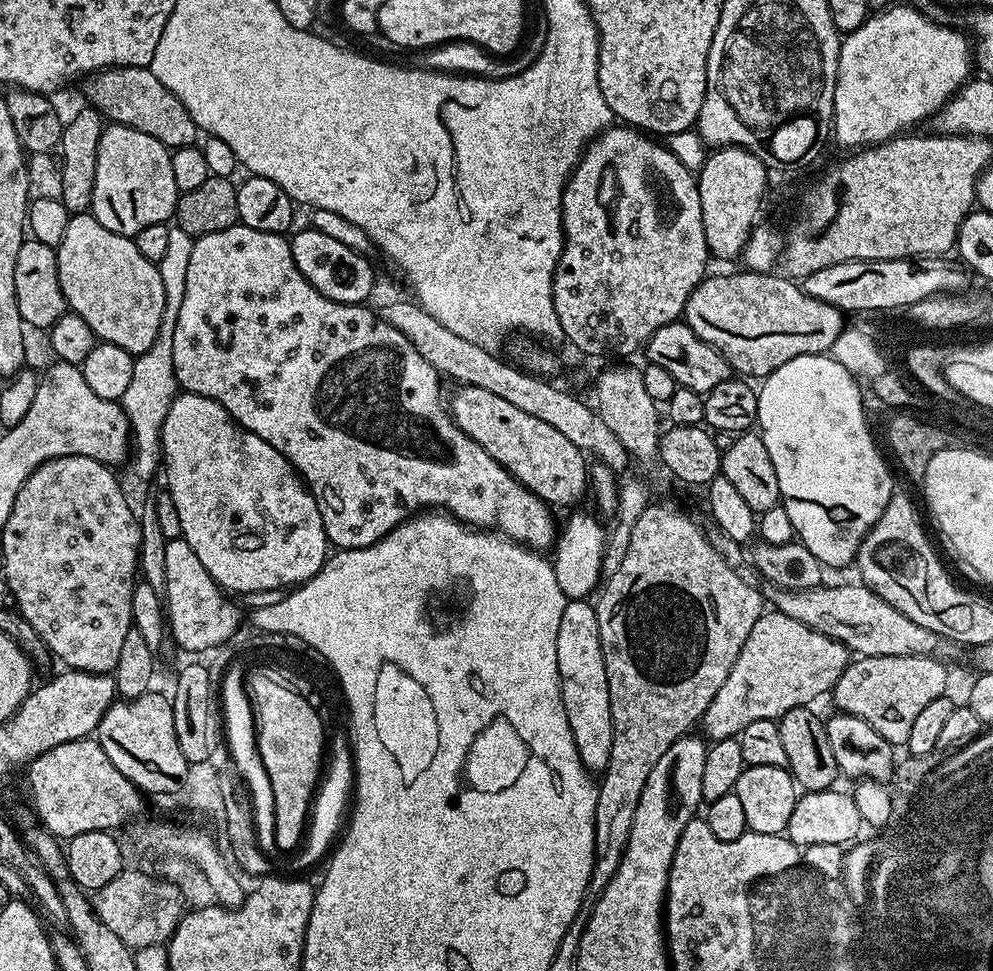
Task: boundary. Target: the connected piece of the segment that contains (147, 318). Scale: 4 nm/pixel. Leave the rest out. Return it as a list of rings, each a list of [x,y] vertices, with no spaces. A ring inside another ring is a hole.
[[[84,210],[69,215],[62,242],[55,250],[62,294],[70,311],[94,330],[97,341],[122,346],[133,357],[154,346],[166,290],[162,290],[159,267],[142,258],[133,237],[106,230],[91,211]]]

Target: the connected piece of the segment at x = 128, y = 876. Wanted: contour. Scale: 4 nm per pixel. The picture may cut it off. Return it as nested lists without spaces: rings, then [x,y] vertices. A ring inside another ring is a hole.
[[[131,870],[119,872],[114,882],[106,882],[106,886],[91,897],[92,908],[98,918],[102,918],[102,922],[106,922],[106,926],[110,926],[110,930],[114,930],[114,934],[118,934],[118,938],[122,938],[122,942],[133,950],[154,944],[167,945],[186,911],[178,886],[151,874]]]

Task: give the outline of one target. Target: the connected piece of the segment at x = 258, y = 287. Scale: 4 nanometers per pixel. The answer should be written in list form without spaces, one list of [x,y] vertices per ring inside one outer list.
[[[238,222],[226,230],[195,237],[190,266],[186,270],[186,294],[182,294],[182,306],[178,310],[174,331],[173,372],[177,385],[183,391],[217,400],[236,423],[270,442],[270,446],[286,457],[316,499],[329,545],[337,549],[365,548],[376,544],[421,510],[443,510],[447,515],[455,516],[460,523],[477,530],[495,529],[501,536],[541,554],[547,553],[558,539],[558,520],[556,524],[552,517],[553,509],[529,488],[519,484],[498,462],[494,462],[494,458],[490,458],[490,454],[486,454],[486,450],[482,450],[482,446],[478,446],[478,442],[474,442],[474,438],[470,438],[452,420],[445,397],[444,400],[440,397],[441,374],[430,366],[430,362],[426,362],[426,358],[422,358],[422,354],[418,354],[418,350],[414,350],[410,338],[406,338],[402,330],[394,330],[394,326],[381,320],[375,311],[371,312],[364,304],[339,304],[318,294],[318,290],[314,290],[314,286],[302,278],[302,270],[298,270],[294,264],[287,235],[250,230],[250,226]]]

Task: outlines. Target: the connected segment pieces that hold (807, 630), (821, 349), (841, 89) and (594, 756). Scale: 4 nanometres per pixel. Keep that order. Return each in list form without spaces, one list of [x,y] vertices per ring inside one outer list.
[[[765,611],[754,622],[722,690],[704,711],[703,735],[712,742],[730,740],[739,737],[750,722],[779,721],[790,710],[811,705],[823,692],[831,693],[849,663],[850,653],[842,642],[786,614]]]
[[[739,270],[740,272],[732,272],[729,276],[712,276],[705,275],[703,282],[696,287],[694,294],[690,294],[690,298],[684,307],[682,317],[683,323],[690,326],[690,330],[694,330],[694,334],[698,334],[698,338],[702,338],[702,342],[706,342],[710,346],[714,346],[714,350],[718,350],[722,354],[722,358],[726,358],[729,369],[733,373],[739,374],[744,378],[763,378],[769,376],[774,370],[778,370],[778,366],[786,366],[786,362],[790,362],[799,356],[818,356],[827,353],[834,346],[834,342],[838,338],[838,334],[842,334],[846,327],[845,313],[840,309],[830,306],[826,302],[822,302],[818,298],[808,296],[804,292],[803,287],[795,279],[789,278],[787,275],[773,274],[772,272],[749,272],[747,270]]]
[[[893,3],[892,7],[869,15],[858,30],[847,33],[840,41],[838,74],[834,86],[832,126],[834,140],[844,150],[861,146],[884,144],[893,136],[907,133],[915,124],[933,117],[962,85],[967,84],[974,72],[974,53],[970,40],[963,31],[955,32],[931,16],[924,16],[911,3]]]
[[[587,599],[569,600],[566,610],[562,610],[562,622],[558,626],[558,674],[562,690],[562,706],[566,710],[566,718],[570,722],[570,734],[574,734],[574,746],[578,746],[578,756],[582,758],[584,767],[588,769],[589,773],[603,773],[604,767],[610,762],[610,746],[614,742],[614,726],[610,718],[610,686],[606,682],[606,662],[602,658],[602,634],[598,634],[598,614]]]

